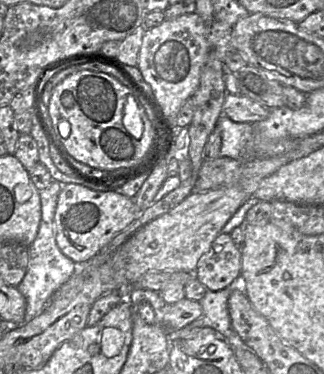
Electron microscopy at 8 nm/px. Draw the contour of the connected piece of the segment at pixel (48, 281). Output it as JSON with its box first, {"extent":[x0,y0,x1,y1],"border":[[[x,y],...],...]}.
{"extent":[16,181,76,322],"border":[[[53,181],[51,185],[40,191],[41,220],[37,236],[28,247],[29,262],[27,272],[22,281],[16,286],[26,299],[24,322],[29,322],[40,314],[56,291],[66,283],[76,271],[76,263],[66,257],[58,248],[55,240],[54,217],[62,184]]]}

